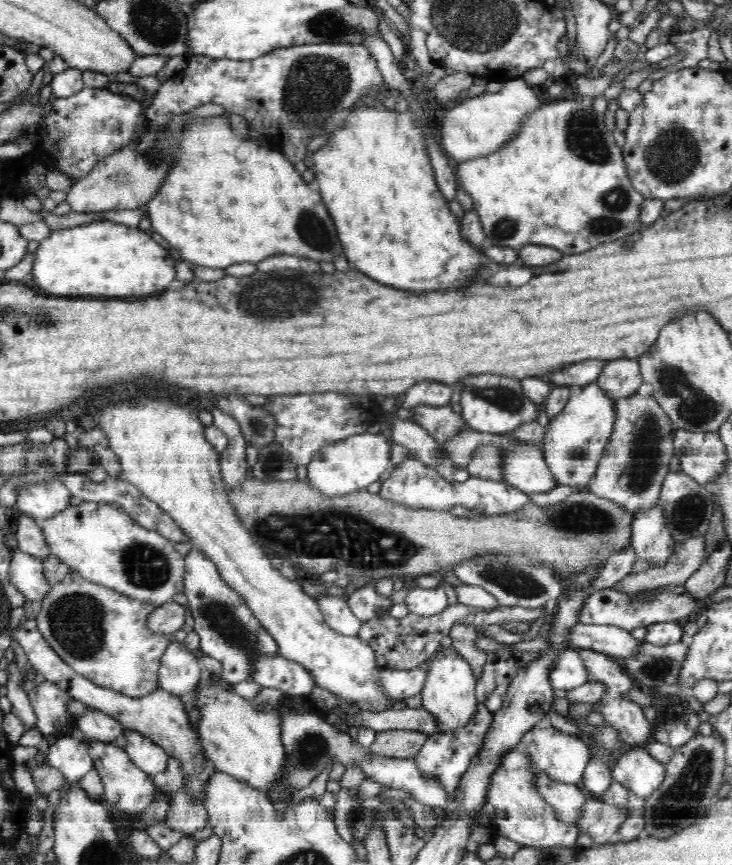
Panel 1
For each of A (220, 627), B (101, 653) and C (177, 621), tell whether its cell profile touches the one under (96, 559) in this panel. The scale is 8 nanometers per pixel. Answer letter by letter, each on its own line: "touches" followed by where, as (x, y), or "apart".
A: touches (184, 574)
B: touches (112, 589)
C: touches (164, 602)

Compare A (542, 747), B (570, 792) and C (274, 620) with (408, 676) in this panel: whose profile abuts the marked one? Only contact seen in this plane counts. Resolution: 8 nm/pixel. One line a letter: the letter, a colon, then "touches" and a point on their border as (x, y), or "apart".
A: apart
B: apart
C: touches (382, 688)

